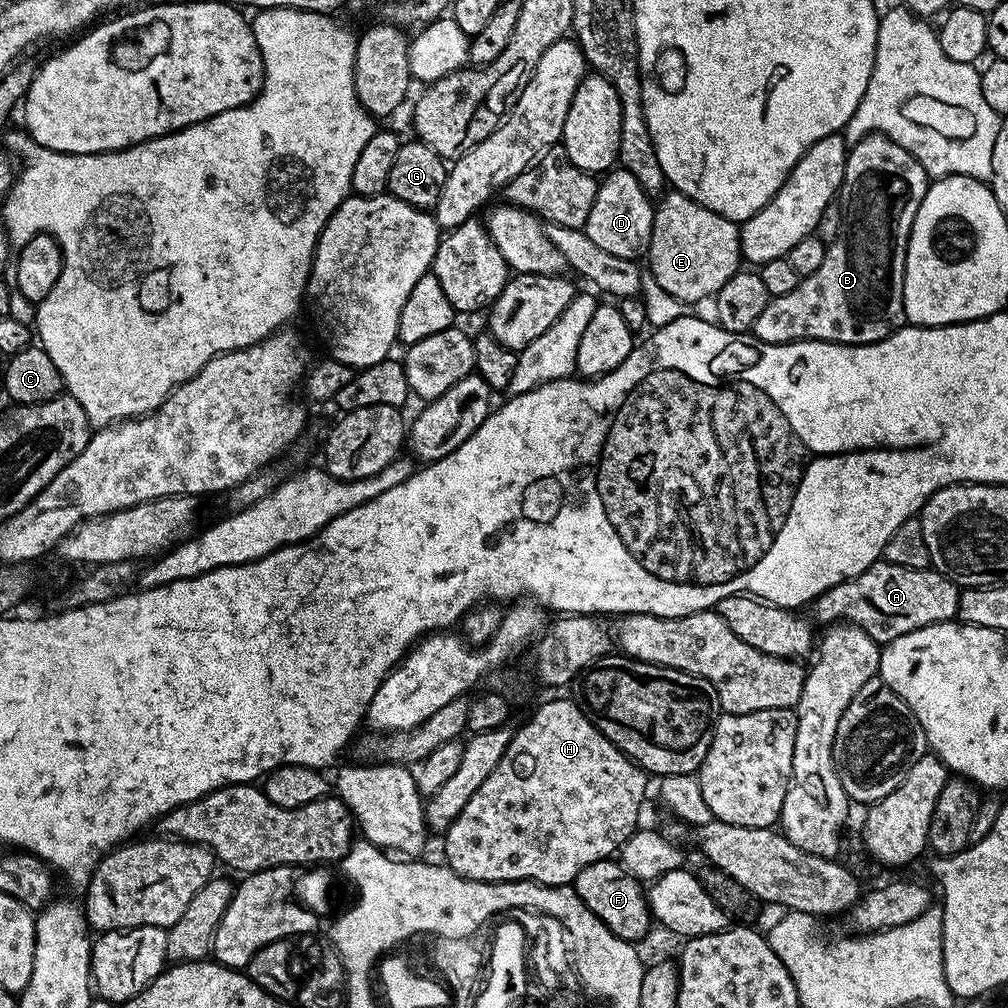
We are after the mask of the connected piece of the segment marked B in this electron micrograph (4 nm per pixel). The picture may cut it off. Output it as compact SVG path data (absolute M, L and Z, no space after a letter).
M869 132L857 144L851 145L848 150L844 181L838 193L838 203L841 212L844 214L844 225L838 234L838 238L828 245L826 258L822 258L822 266L818 266L818 270L814 270L814 274L803 277L800 284L794 286L794 290L790 290L790 294L782 294L769 299L768 305L762 310L762 314L758 315L758 320L753 324L750 331L751 335L767 344L789 344L795 340L825 340L835 344L873 344L879 340L884 340L891 332L897 332L905 323L904 263L908 253L908 239L912 233L914 218L918 214L918 206L922 206L922 198L926 194L929 183L930 177L925 168L907 150L902 146L898 146L898 142L894 142L889 136L883 136L881 132Z

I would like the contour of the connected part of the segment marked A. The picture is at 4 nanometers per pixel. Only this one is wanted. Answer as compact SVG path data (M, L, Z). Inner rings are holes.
M881 558L862 574L816 597L810 605L810 612L813 612L811 615L817 625L853 624L870 634L876 644L883 646L919 628L955 621L960 593L961 589L955 582L938 571L894 566Z

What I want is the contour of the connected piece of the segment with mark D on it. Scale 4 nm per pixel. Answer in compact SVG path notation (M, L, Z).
M613 167L597 183L594 206L590 206L590 218L584 223L584 233L606 254L614 254L614 258L626 258L639 261L650 246L652 237L653 201L638 186L638 178L625 168Z

